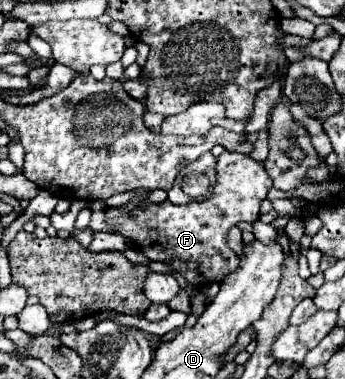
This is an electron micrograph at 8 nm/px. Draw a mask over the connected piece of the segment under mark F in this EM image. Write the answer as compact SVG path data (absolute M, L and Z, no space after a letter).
M222 152L218 158L218 180L212 188L212 196L204 202L188 202L176 206L172 202L150 204L144 210L134 210L128 216L118 214L116 208L108 208L108 224L114 232L120 232L132 240L132 246L144 252L150 260L170 264L192 284L198 282L222 282L240 264L234 250L230 250L226 236L230 228L240 222L254 222L260 218L260 202L268 196L272 184L264 166L246 154Z

